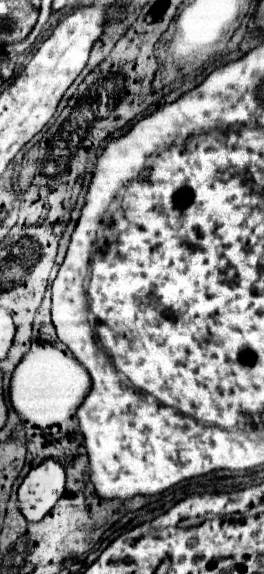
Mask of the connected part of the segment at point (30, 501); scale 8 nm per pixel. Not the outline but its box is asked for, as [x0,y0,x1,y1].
[18,458,64,522]

